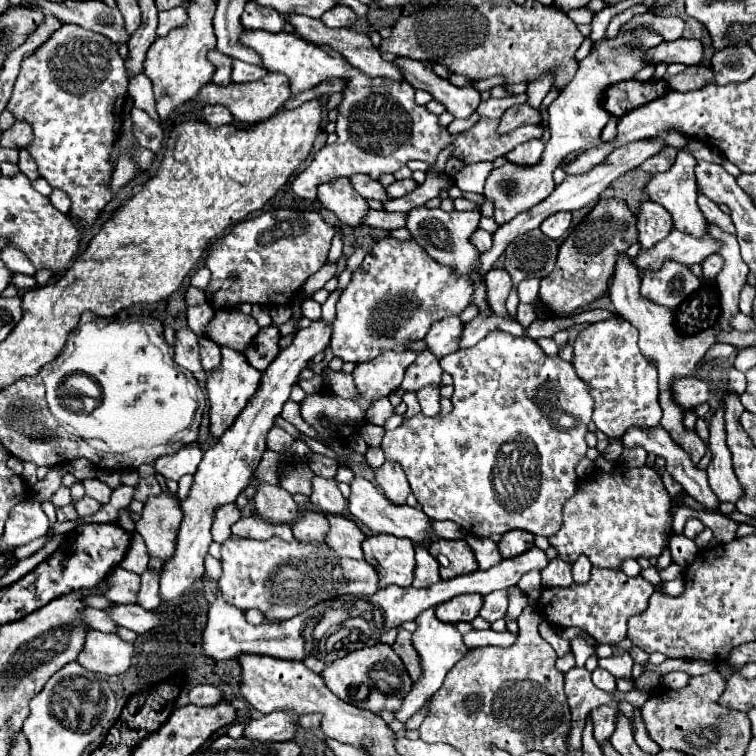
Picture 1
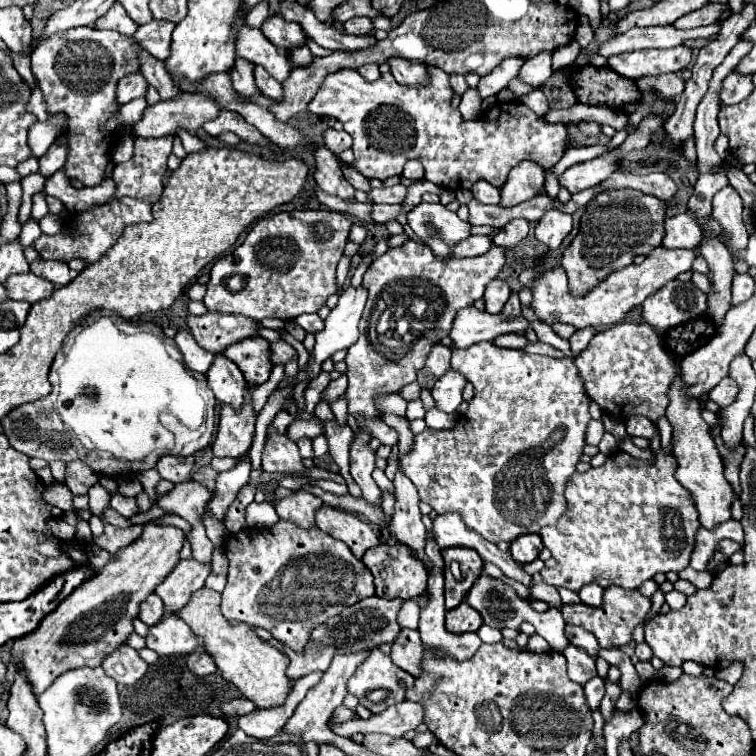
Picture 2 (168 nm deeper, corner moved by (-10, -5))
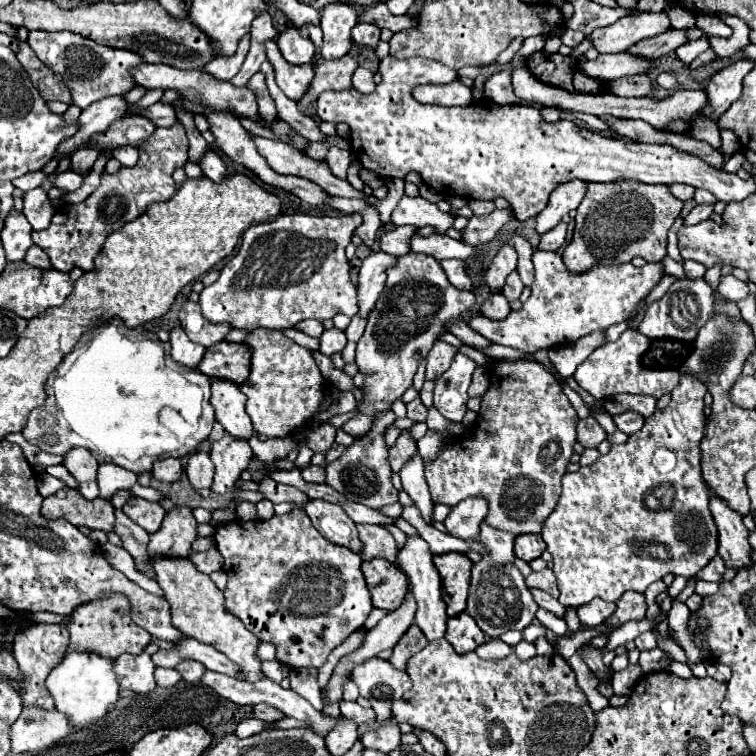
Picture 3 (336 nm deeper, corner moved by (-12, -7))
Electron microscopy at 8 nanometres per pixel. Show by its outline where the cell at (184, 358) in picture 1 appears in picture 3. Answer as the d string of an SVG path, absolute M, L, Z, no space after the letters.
M174 328L170 332L170 344L172 344L172 358L188 368L196 368L202 358L204 358L204 352L206 348L200 346L200 344L194 344L182 328Z

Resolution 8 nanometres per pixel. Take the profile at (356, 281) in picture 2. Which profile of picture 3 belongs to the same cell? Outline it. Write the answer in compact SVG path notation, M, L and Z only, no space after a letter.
M410 225L398 226L392 232L382 235L380 248L385 253L403 256L410 252L409 242L416 228Z

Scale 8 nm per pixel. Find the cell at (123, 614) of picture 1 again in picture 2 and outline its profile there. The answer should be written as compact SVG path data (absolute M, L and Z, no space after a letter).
M176 616L162 618L156 626L152 626L146 636L146 646L160 656L186 656L200 650L196 634Z

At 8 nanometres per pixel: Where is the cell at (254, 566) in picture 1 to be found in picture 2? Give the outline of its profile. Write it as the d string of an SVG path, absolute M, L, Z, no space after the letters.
M278 520L270 528L246 528L228 536L224 554L230 564L228 584L222 592L224 618L246 622L248 626L260 626L298 654L304 652L310 632L318 624L326 624L326 620L338 616L342 608L348 608L366 596L374 596L374 578L370 576L368 568L354 558L346 544L326 536L318 526L298 528L298 524L292 520Z

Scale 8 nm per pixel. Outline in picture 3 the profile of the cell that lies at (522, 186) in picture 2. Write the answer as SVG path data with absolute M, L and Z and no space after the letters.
M502 208L502 210L494 210L492 214L488 216L472 216L468 226L462 230L464 234L464 242L474 242L474 246L484 246L488 244L496 234L498 230L510 222L514 216L514 210L512 208Z

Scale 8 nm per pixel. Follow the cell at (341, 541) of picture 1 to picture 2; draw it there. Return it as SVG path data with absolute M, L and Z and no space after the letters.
M322 504L322 508L318 508L316 526L322 532L330 534L332 538L346 542L356 558L362 558L368 548L374 548L380 544L370 524L362 522L358 516L350 512L332 508L328 504Z

